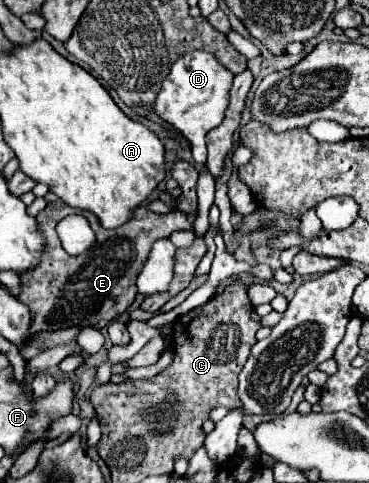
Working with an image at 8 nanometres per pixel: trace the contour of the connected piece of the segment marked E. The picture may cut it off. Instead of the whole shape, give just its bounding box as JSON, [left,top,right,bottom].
[20,206,194,332]

